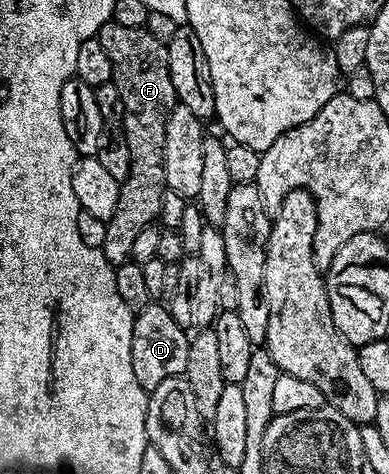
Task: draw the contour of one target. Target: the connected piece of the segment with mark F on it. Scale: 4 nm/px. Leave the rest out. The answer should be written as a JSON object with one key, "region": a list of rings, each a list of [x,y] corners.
{"region":[[[113,19],[102,25],[96,39],[108,51],[108,59],[112,63],[112,80],[114,86],[120,91],[120,99],[124,103],[120,128],[126,136],[130,166],[128,175],[120,183],[120,199],[116,203],[116,211],[112,211],[112,219],[106,222],[106,234],[101,251],[111,267],[119,267],[130,257],[138,236],[149,227],[153,221],[160,218],[160,207],[166,194],[166,172],[164,171],[164,139],[166,138],[166,121],[170,117],[170,110],[176,104],[172,75],[168,71],[168,51],[166,41],[158,38],[156,34],[149,33],[149,28],[124,27]]]}

